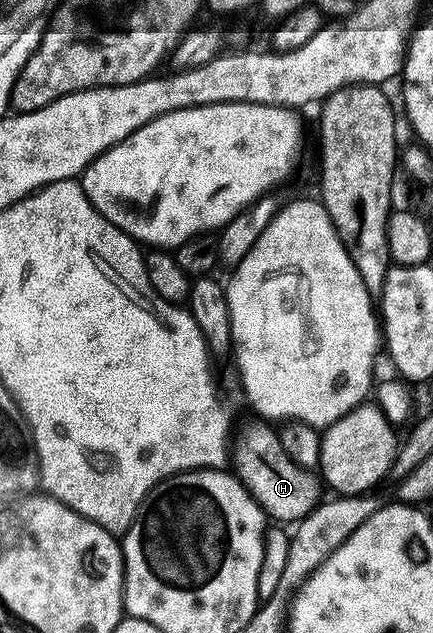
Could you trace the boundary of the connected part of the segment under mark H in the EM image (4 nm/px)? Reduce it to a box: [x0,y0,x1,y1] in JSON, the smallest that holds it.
[233,423,325,522]

